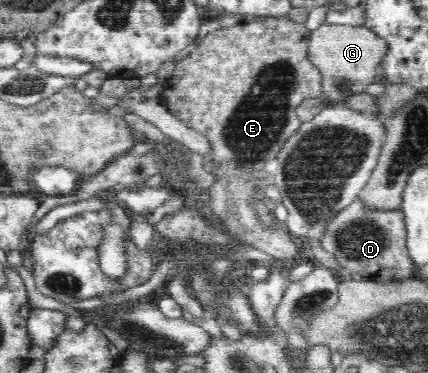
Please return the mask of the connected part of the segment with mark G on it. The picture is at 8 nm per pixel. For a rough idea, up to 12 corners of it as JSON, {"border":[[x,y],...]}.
{"border":[[324,22],[308,58],[331,104],[378,81],[385,38]]}

